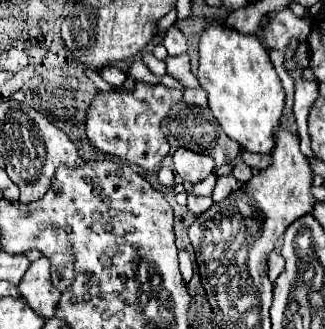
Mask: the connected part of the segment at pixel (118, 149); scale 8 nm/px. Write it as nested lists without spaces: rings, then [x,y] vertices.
[[[135,81],[135,87],[133,87],[131,93],[125,93],[121,87],[109,91],[109,93],[97,93],[93,97],[89,109],[87,109],[87,115],[85,115],[87,139],[89,139],[93,149],[97,149],[105,155],[119,157],[121,161],[135,163],[137,167],[141,167],[145,171],[153,171],[157,165],[161,165],[163,157],[169,155],[169,141],[163,133],[163,121],[167,119],[173,105],[177,105],[179,101],[183,101],[181,91],[169,89],[169,87],[163,87],[163,85],[149,85],[145,81]]]

